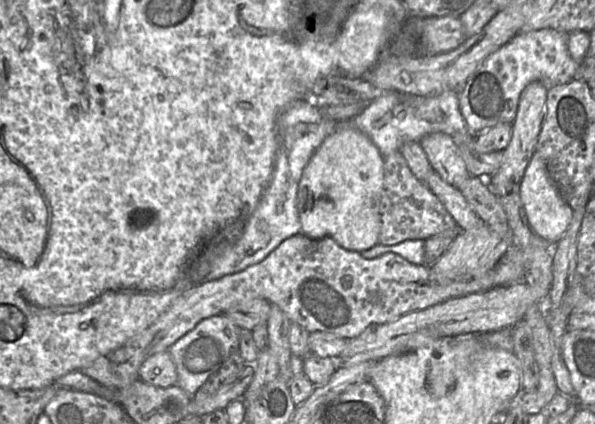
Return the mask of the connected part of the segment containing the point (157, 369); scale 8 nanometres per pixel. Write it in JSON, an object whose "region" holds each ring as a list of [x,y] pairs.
{"region":[[[163,351],[148,357],[140,366],[139,379],[157,387],[176,385],[177,370],[170,353]]]}

